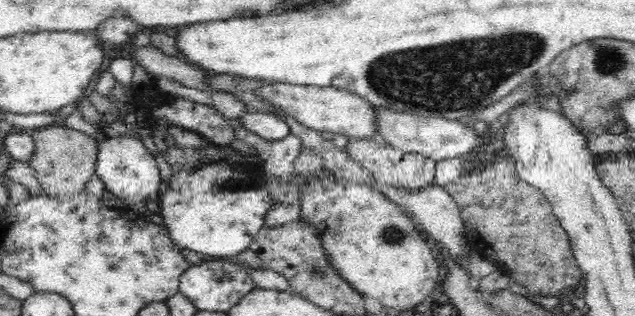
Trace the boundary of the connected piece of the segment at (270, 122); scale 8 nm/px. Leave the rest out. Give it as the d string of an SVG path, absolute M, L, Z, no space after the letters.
M245 111L239 118L239 124L265 140L281 140L291 134L291 129L285 121L269 113Z

